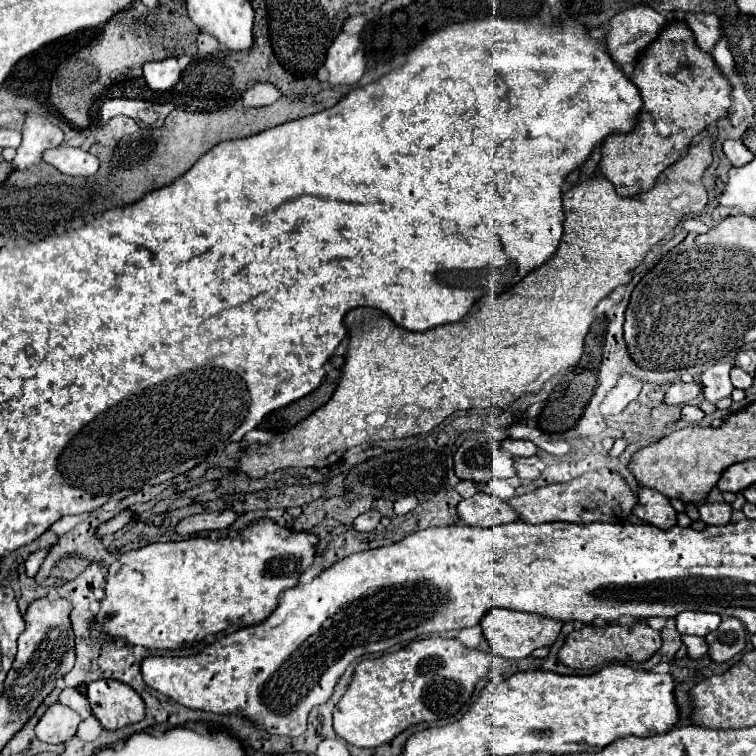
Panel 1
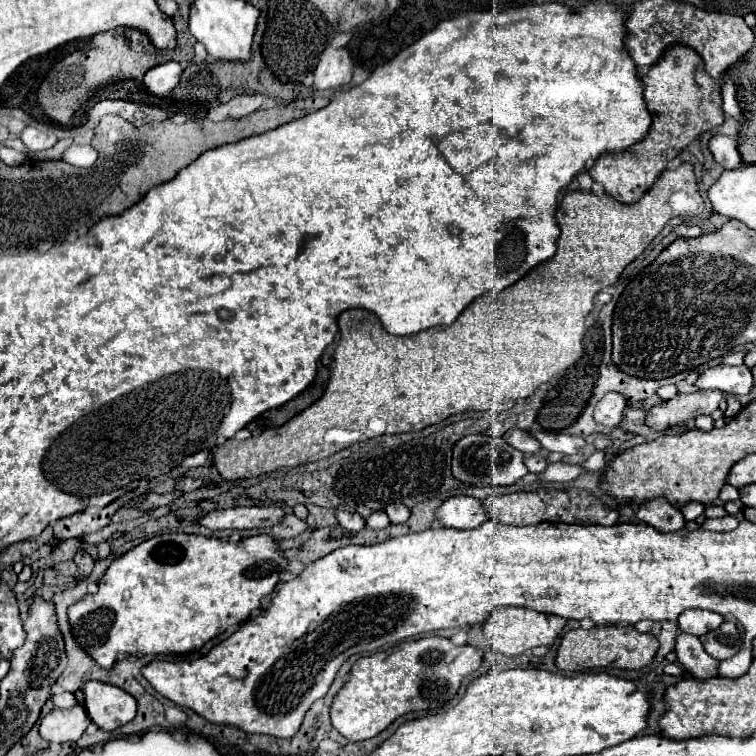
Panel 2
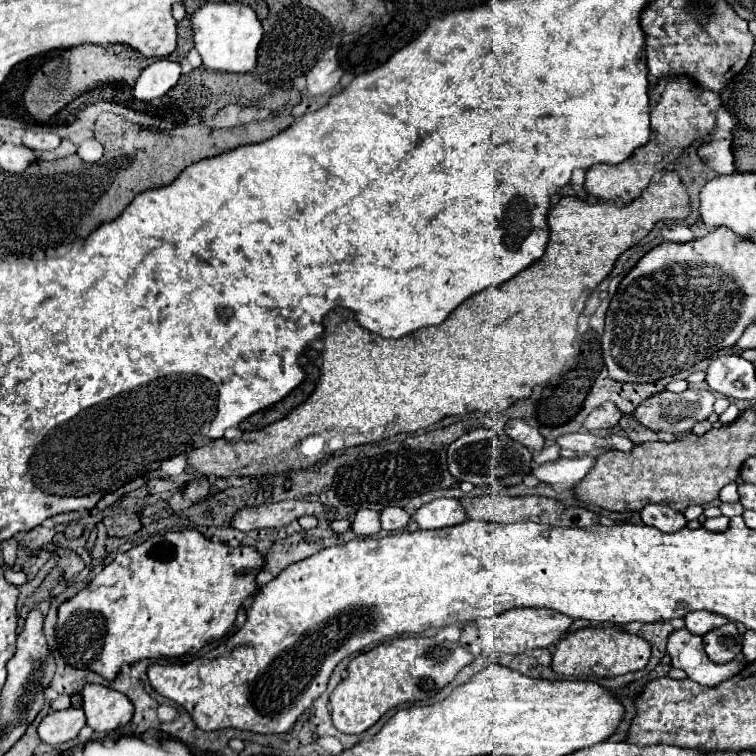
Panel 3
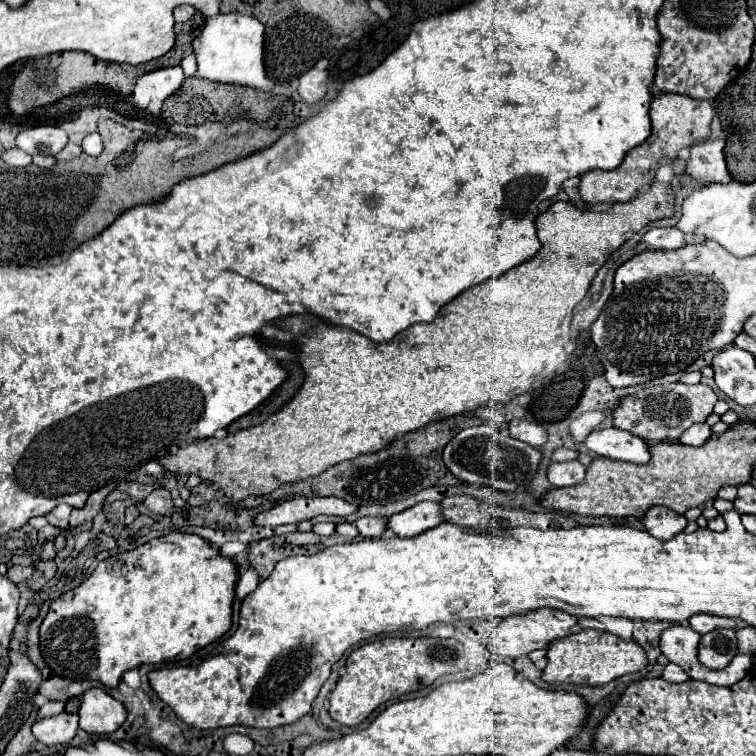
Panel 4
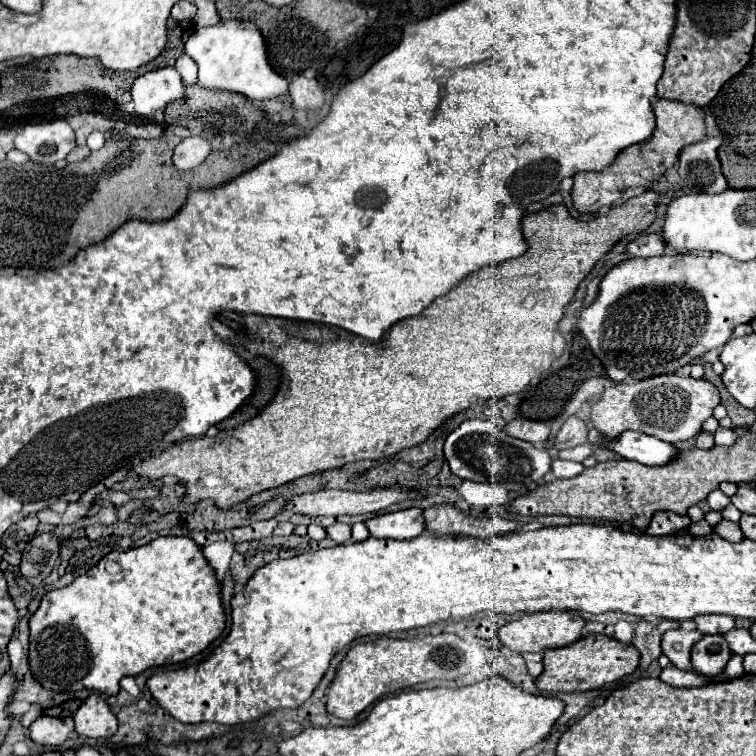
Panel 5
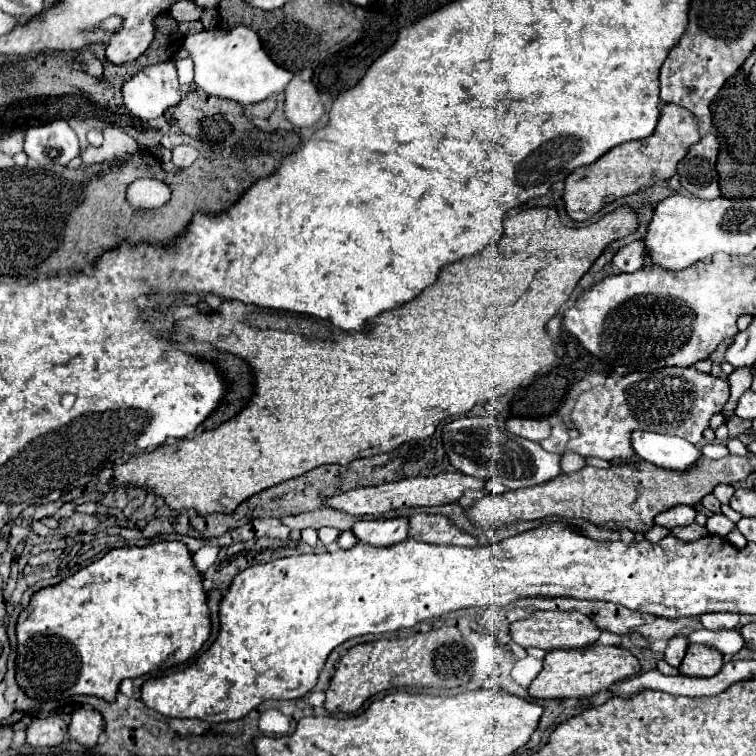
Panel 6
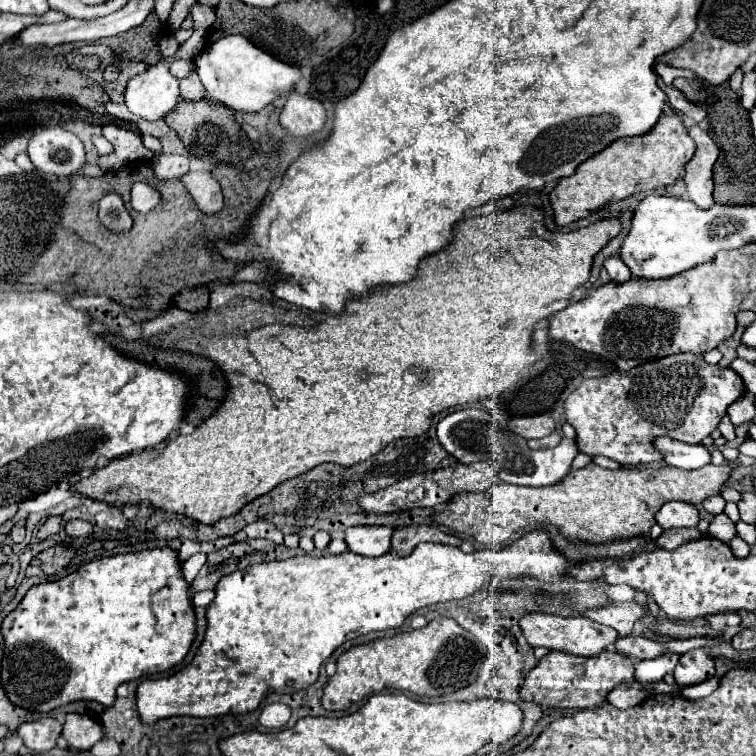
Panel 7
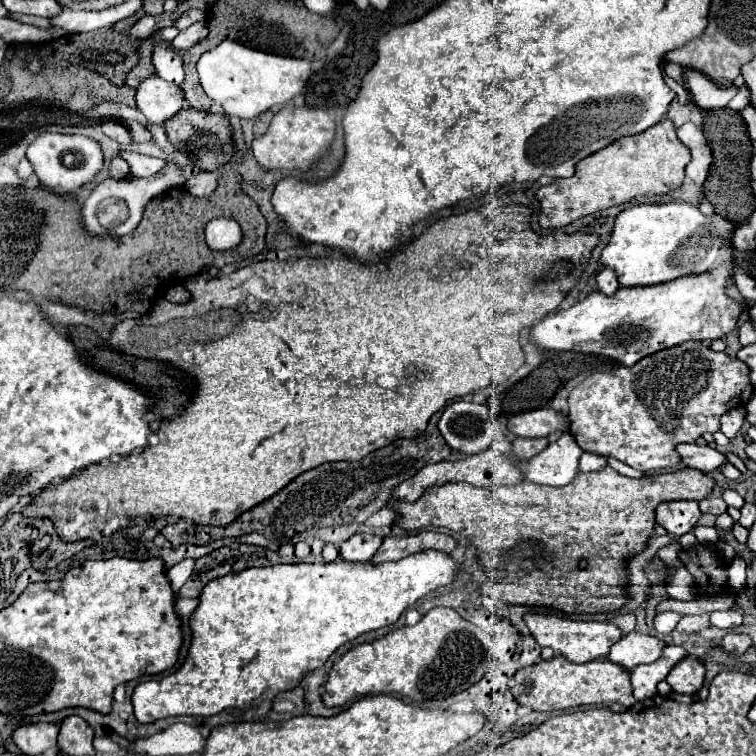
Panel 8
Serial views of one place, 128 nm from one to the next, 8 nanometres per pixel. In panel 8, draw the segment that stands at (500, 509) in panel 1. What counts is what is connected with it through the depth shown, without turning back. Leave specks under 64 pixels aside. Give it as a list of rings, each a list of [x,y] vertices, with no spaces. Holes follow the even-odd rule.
[[[354,534],[340,546],[340,556],[350,562],[368,562],[378,552],[382,540],[376,534]]]

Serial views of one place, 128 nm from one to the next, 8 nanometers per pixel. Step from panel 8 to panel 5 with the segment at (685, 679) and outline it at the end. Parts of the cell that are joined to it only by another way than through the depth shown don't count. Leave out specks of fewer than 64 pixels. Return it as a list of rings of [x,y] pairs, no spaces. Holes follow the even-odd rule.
[[[708,634],[692,648],[692,666],[698,674],[712,678],[726,668],[730,656],[732,650],[722,634]]]

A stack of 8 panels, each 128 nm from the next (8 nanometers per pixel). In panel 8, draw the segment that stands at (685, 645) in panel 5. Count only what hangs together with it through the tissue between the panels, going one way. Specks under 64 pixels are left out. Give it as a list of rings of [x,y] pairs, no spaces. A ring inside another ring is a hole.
[[[668,646],[664,648],[662,656],[652,664],[640,664],[632,670],[632,686],[634,686],[634,698],[646,700],[656,694],[658,682],[666,680],[674,664],[680,662],[688,652],[680,646]]]

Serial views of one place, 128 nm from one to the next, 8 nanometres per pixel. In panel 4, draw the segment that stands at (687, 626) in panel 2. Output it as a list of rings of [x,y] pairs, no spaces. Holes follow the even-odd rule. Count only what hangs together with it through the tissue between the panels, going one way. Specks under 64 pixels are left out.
[[[694,614],[688,620],[688,624],[698,634],[706,634],[706,632],[712,632],[714,628],[734,628],[736,620],[732,620],[732,618],[720,618],[720,616],[714,616],[714,614]]]

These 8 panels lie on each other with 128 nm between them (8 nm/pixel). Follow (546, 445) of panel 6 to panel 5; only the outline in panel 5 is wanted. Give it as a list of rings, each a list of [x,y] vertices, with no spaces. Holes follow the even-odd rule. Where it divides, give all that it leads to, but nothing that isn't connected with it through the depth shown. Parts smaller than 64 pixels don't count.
[[[568,418],[564,422],[564,426],[560,428],[558,436],[556,436],[556,448],[562,450],[562,448],[572,448],[572,446],[578,446],[578,444],[584,444],[588,438],[588,428],[586,428],[586,422],[582,418]]]

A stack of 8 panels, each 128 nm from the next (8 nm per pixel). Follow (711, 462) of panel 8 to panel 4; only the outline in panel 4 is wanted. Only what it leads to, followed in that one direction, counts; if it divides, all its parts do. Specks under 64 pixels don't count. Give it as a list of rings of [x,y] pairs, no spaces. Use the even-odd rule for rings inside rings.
[[[620,428],[594,430],[586,436],[582,446],[598,456],[608,456],[614,460],[626,460],[634,464],[646,464],[650,460],[648,444]]]

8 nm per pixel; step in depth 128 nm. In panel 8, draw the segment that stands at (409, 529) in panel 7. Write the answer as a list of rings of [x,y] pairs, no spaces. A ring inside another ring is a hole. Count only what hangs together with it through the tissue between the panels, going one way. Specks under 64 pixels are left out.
[[[420,532],[420,534],[410,534],[410,536],[388,536],[384,538],[380,550],[372,556],[372,562],[388,562],[388,560],[402,560],[410,554],[436,548],[442,552],[452,552],[456,548],[456,540],[448,534],[440,532]]]

